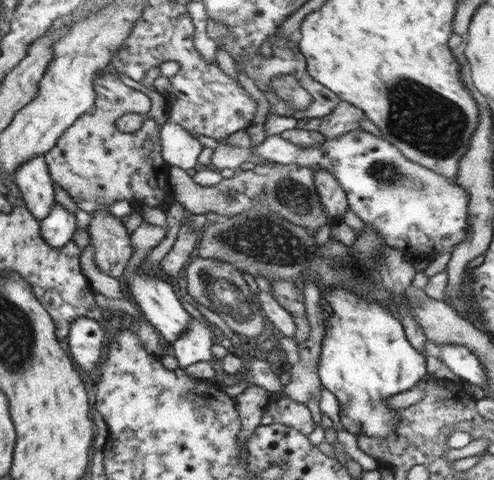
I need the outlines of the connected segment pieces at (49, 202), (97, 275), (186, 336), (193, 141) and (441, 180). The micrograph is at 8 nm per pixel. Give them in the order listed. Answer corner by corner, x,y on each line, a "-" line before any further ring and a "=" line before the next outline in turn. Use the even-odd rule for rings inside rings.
38,155
29,160
28,164
24,164
17,170
13,180
21,190
25,205
33,215
38,220
46,218
56,200
54,182
45,161
45,155
=
90,244
82,249
81,267
82,270
84,270
86,278
89,278
90,282
93,282
94,290
97,290
108,298
124,297
135,304
135,301
128,295
128,293
122,293
120,279
108,276
108,274
102,272
98,268
93,254
94,247
=
192,318
189,326
187,331
169,344
179,369
185,369
196,362
210,362
212,358
214,336
210,321
=
166,124
157,132
157,139
161,142
161,153
170,167
182,168
190,173
194,172
198,164
198,155
202,152
202,144
179,124
=
363,128
351,130
340,138
327,135
324,142
318,146
296,146
279,135
272,135
255,142
250,148
259,158
279,165
295,164
296,166
310,166
312,170
328,170
338,179
346,191
349,209
357,214
366,224
378,231
386,246
398,249
411,260
420,254
438,254
438,252
452,252
454,246
466,238
469,227
469,194
455,178
446,178
438,173
422,167
416,162
408,160
393,144
383,137
374,136

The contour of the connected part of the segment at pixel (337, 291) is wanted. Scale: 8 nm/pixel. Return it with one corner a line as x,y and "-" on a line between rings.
334,287
323,294
324,300
333,312
325,315
325,333
321,340
320,358
318,359
318,377
322,385
336,396
340,408
340,422
344,430
352,436
364,435
370,438
384,439
394,434
401,410
385,407
386,400
398,393
410,390
427,375
426,356
419,353
407,339
401,319
384,305
367,301
358,293
346,287

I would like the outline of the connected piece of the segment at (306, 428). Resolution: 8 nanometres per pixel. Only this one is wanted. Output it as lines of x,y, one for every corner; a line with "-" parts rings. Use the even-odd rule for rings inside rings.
281,396
280,400
268,404
266,410
273,416
273,422
290,426
306,436
310,435
316,426
307,406
288,397

